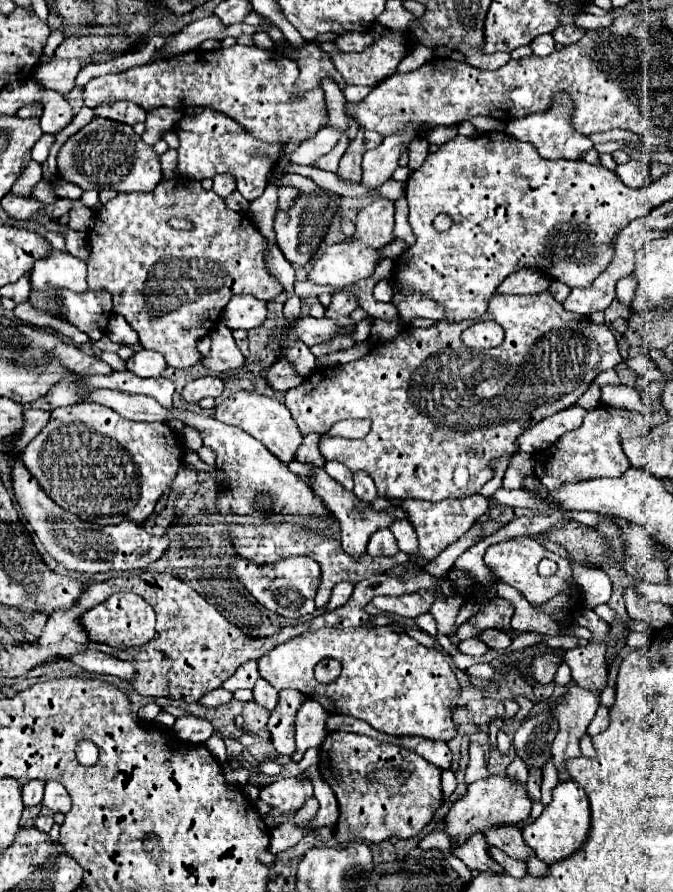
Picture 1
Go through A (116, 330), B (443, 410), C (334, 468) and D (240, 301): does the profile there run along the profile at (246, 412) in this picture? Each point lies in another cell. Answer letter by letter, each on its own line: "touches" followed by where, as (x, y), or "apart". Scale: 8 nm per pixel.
A: apart
B: touches (293, 418)
C: apart
D: apart

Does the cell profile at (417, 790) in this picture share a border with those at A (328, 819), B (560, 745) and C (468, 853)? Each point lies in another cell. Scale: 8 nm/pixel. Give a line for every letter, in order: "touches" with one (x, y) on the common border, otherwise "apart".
A: touches (333, 792)
B: apart
C: apart

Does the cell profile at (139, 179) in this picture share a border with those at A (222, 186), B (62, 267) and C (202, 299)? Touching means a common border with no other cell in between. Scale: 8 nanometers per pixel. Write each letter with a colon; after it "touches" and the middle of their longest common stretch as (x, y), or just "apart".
A: apart
B: apart
C: touches (143, 191)

